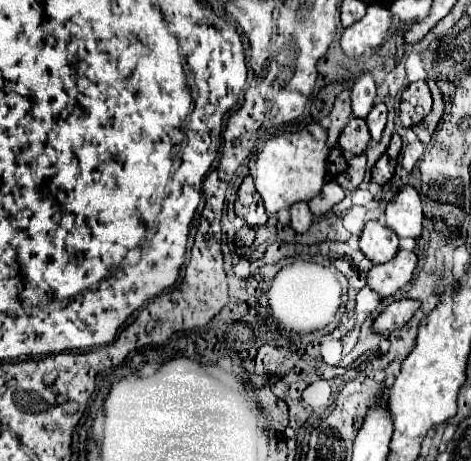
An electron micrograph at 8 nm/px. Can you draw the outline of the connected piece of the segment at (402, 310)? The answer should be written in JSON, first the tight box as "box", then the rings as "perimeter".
{"box":[373,299,419,333],"perimeter":[[[401,299],[393,301],[383,309],[383,313],[373,321],[373,331],[375,333],[385,333],[385,331],[397,331],[401,329],[417,311],[419,303],[413,303],[411,299]]]}

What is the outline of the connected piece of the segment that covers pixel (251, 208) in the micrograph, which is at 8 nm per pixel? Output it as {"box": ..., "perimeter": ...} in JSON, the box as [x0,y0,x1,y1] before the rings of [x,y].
{"box":[235,177,267,227],"perimeter":[[[245,177],[237,191],[235,213],[237,213],[237,217],[241,217],[245,223],[249,223],[253,227],[267,223],[267,211],[263,207],[263,201],[259,199],[259,193],[255,191],[251,177]]]}

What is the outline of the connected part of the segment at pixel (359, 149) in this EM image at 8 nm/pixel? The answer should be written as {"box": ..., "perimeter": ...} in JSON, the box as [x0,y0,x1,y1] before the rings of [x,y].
{"box":[339,117,371,155],"perimeter":[[[353,117],[347,123],[347,127],[343,129],[343,133],[339,135],[339,145],[343,151],[349,151],[353,155],[361,155],[367,149],[369,139],[371,139],[371,135],[369,135],[365,119]]]}

